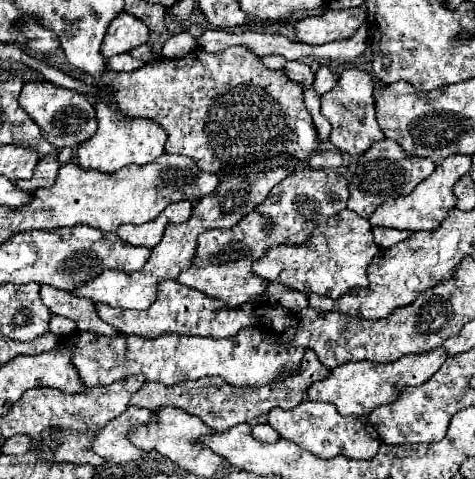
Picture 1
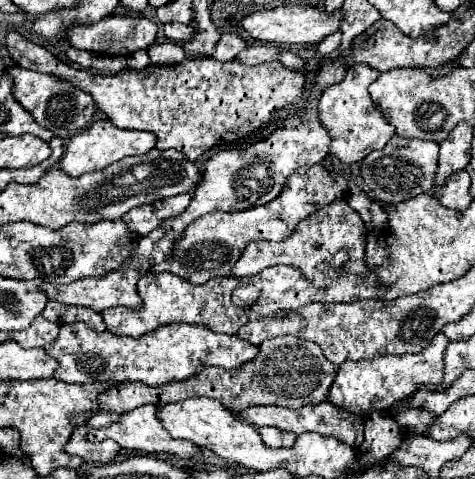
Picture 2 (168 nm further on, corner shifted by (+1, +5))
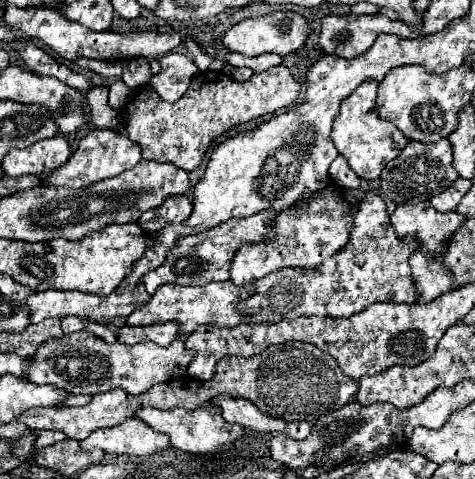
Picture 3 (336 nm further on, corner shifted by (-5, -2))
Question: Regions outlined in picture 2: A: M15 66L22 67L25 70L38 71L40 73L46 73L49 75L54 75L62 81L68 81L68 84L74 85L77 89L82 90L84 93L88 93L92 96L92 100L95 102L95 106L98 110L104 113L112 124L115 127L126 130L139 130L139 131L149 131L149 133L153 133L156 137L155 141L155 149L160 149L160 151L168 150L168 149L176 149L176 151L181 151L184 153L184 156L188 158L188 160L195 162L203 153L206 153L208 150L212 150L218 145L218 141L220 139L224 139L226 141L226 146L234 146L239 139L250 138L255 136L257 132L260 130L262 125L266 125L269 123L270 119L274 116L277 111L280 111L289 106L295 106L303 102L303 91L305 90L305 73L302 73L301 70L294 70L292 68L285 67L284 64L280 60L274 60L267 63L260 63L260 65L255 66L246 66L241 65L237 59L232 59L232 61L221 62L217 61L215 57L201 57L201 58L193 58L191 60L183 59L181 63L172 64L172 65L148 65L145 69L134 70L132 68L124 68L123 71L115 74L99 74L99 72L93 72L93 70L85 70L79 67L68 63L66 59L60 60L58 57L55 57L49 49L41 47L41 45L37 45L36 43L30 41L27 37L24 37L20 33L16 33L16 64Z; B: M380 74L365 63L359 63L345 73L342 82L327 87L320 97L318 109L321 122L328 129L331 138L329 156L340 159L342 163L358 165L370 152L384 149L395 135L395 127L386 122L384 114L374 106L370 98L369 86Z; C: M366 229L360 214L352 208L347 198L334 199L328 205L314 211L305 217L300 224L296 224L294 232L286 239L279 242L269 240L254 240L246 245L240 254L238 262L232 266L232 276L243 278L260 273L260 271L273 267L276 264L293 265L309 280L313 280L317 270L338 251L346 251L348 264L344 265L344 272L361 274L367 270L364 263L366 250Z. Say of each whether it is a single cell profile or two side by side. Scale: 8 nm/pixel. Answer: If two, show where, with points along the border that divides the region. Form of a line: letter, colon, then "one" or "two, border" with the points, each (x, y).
A: one
B: one
C: one

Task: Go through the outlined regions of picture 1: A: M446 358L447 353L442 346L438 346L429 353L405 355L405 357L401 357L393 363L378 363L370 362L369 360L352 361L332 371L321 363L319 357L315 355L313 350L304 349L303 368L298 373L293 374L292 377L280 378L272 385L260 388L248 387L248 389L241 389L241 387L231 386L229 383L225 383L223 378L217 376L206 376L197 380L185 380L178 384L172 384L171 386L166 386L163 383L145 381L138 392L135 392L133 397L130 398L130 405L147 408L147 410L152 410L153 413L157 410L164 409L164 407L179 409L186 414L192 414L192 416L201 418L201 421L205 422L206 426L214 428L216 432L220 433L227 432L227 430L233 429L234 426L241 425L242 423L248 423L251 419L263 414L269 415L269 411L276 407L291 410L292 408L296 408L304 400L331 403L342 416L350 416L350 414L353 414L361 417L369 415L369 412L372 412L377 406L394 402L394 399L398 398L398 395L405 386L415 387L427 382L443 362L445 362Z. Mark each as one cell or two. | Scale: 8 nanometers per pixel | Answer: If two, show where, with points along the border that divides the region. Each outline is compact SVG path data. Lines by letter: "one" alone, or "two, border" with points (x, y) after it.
A: two, border (332, 371), (327, 377), (313, 381), (306, 388), (303, 393), (305, 399)

